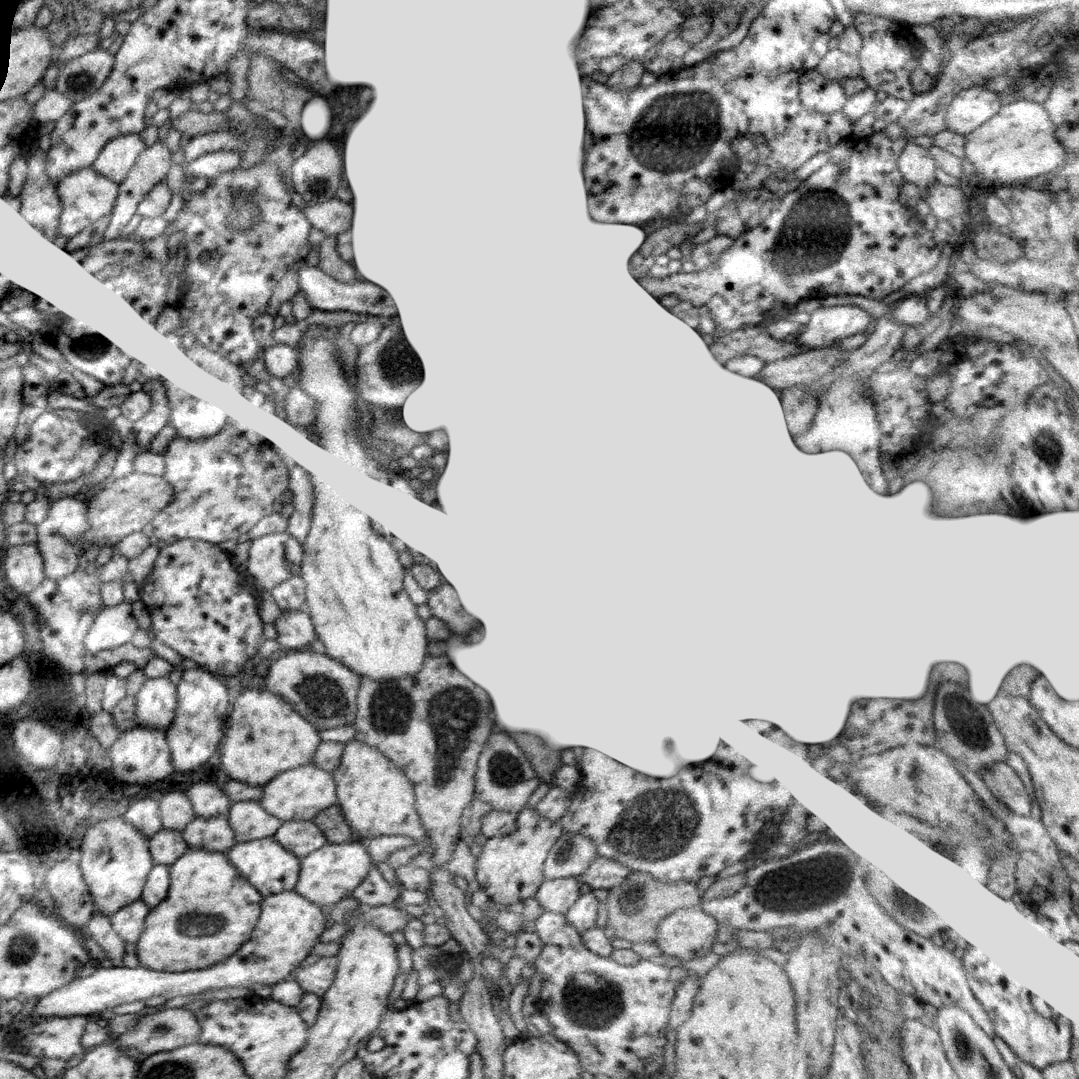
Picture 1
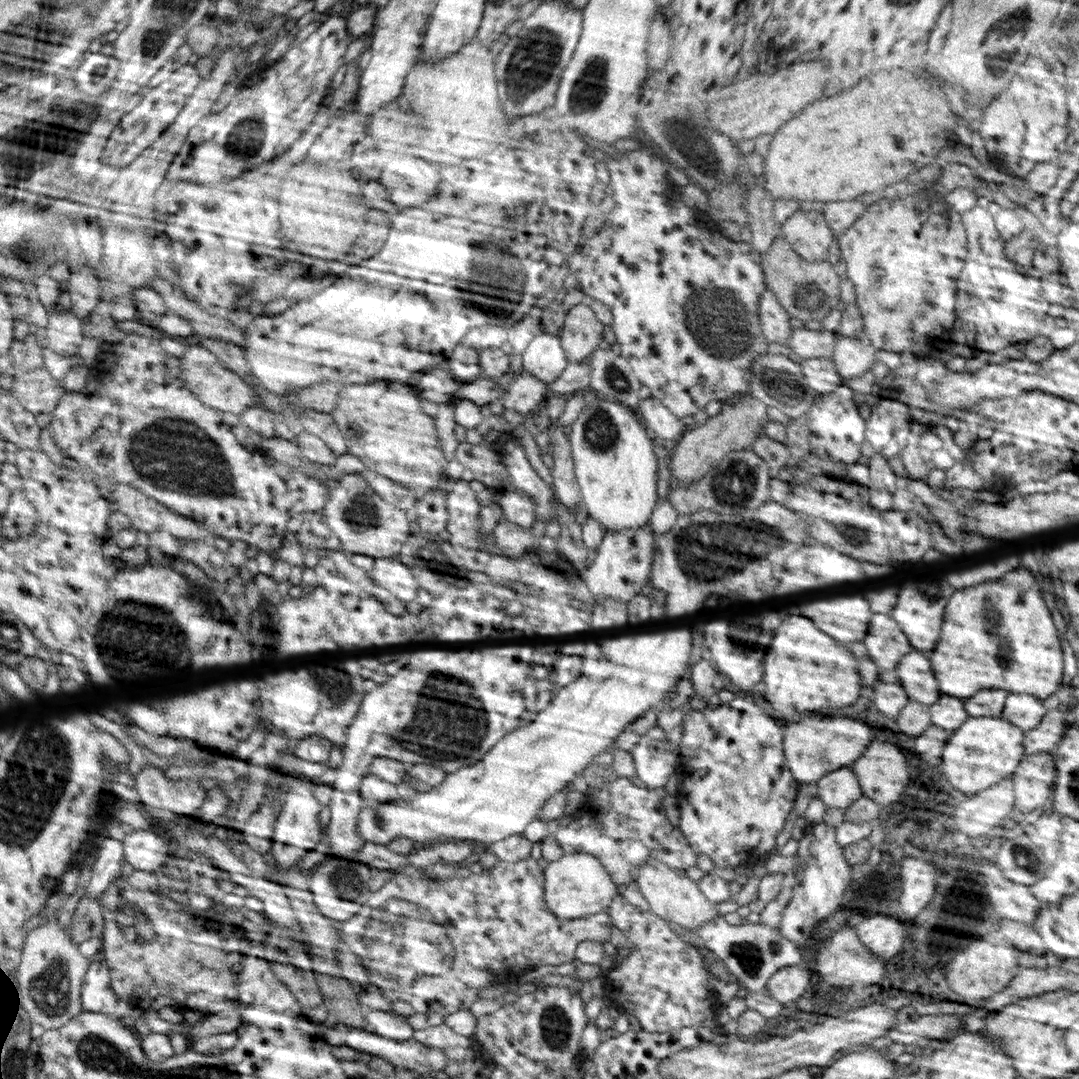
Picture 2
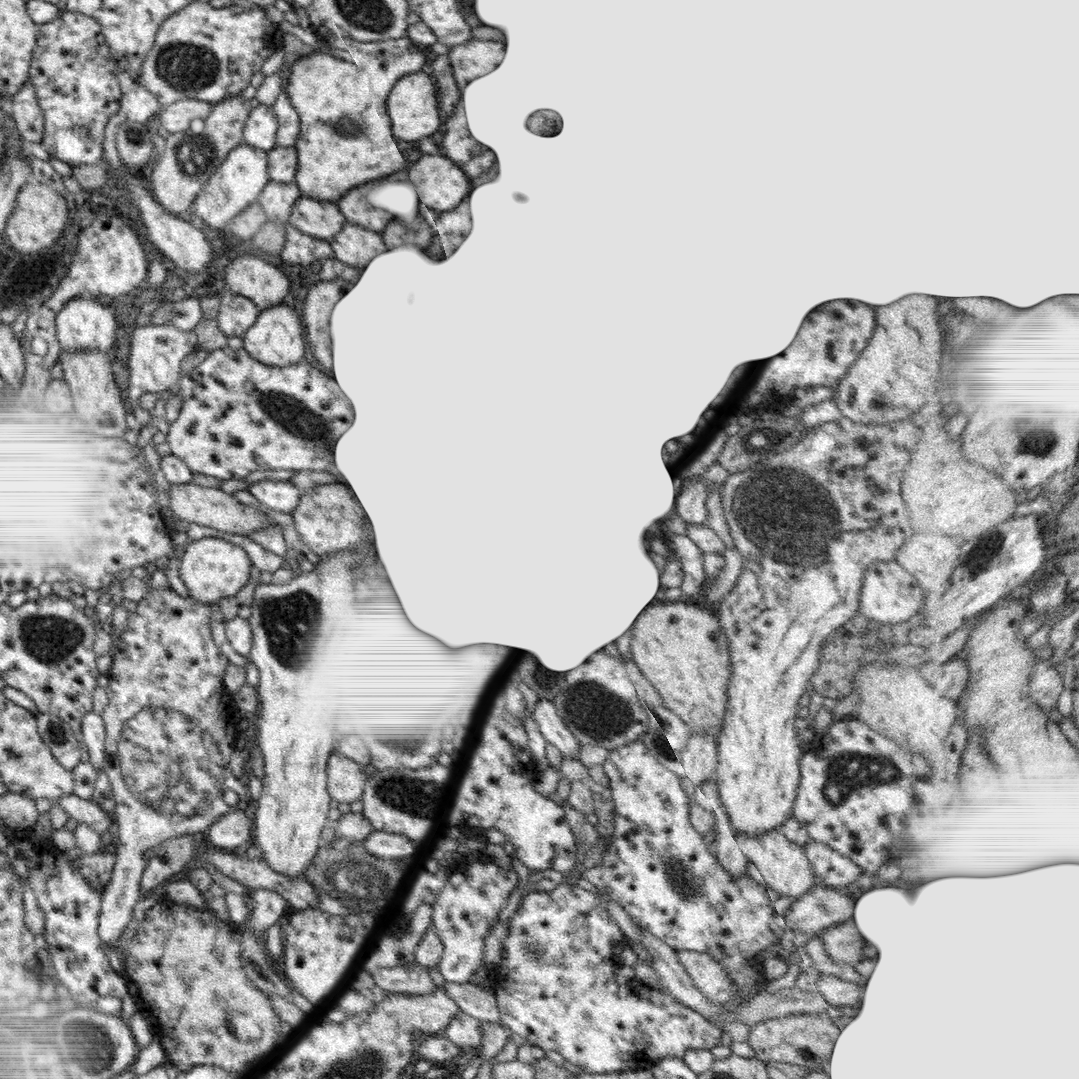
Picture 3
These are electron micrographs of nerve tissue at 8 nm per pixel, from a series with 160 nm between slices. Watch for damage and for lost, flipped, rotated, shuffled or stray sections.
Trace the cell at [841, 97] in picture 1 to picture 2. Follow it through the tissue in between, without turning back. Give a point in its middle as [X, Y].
[20, 517]

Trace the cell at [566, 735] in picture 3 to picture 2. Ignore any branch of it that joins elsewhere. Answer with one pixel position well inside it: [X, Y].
[389, 572]

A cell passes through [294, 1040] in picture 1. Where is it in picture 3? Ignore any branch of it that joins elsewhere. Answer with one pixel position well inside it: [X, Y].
[436, 5]

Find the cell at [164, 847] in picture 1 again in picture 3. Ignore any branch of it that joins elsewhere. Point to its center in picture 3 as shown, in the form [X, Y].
[277, 199]

